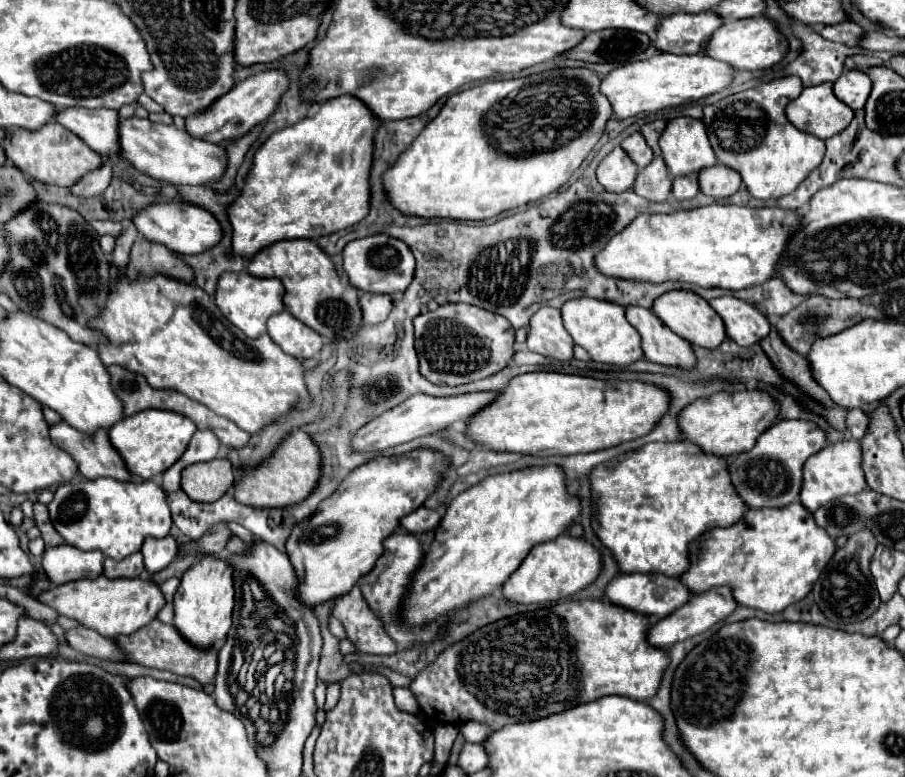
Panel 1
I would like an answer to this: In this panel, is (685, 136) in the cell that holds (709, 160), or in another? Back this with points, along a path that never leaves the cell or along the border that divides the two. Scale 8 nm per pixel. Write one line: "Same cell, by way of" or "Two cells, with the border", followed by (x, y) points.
Same cell, by way of (697, 154)

